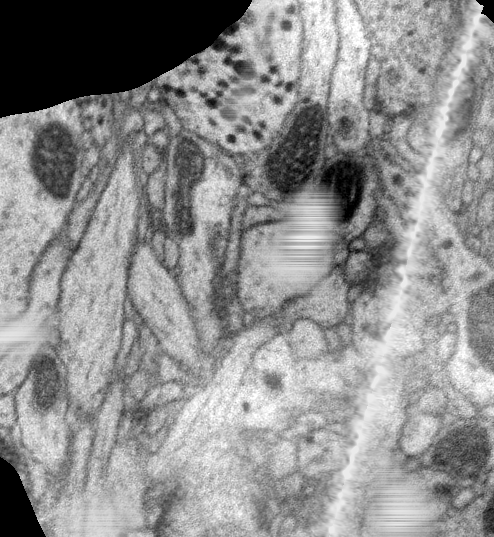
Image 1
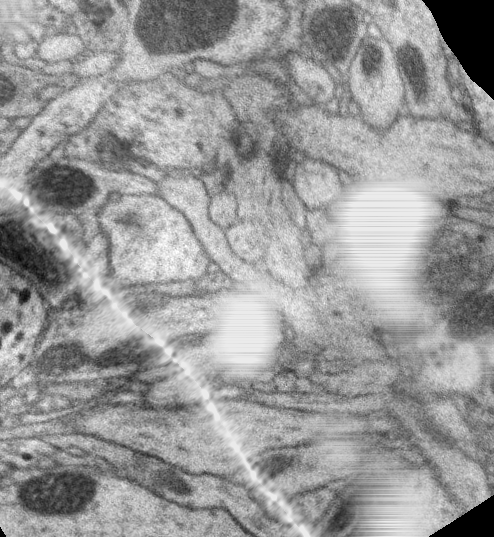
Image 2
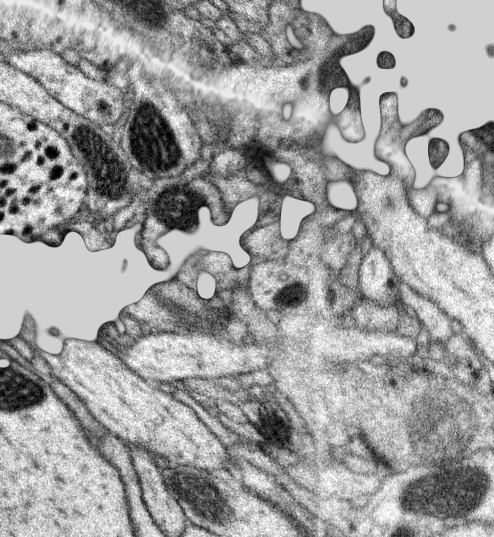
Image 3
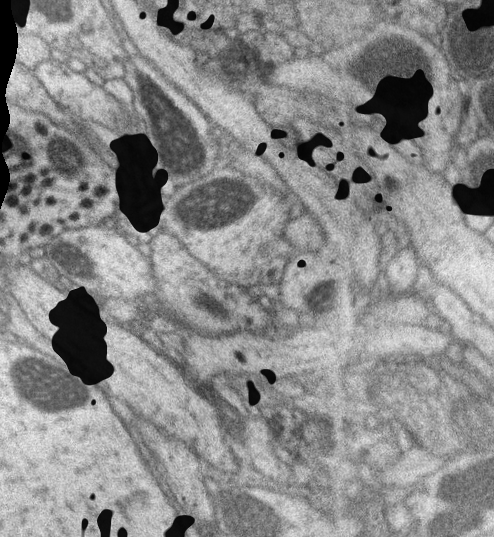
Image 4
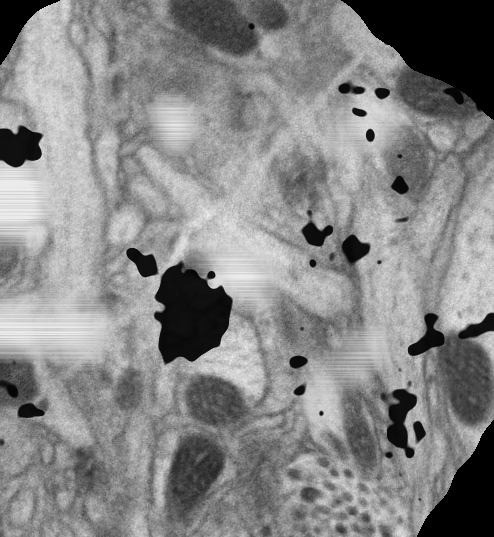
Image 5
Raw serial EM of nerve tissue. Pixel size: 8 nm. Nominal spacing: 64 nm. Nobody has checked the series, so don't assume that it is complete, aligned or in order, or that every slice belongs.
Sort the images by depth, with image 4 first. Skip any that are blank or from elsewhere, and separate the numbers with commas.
4, 5, 3, 1, 2

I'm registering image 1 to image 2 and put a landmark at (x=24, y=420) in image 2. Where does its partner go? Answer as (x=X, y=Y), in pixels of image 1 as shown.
(x=131, y=127)

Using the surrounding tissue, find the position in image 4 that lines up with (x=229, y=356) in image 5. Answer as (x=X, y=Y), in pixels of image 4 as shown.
(x=236, y=246)

